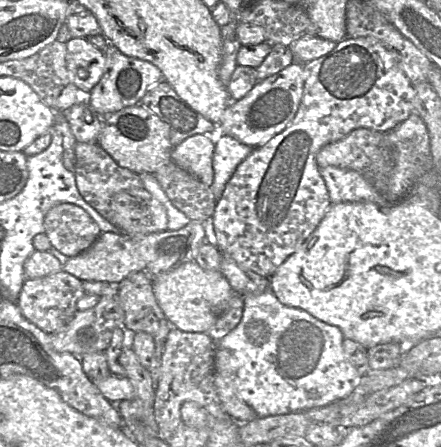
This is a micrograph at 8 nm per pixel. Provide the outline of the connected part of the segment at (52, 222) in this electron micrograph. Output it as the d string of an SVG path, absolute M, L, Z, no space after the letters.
M60 203L46 213L44 233L50 244L69 258L90 248L101 230L81 207Z

